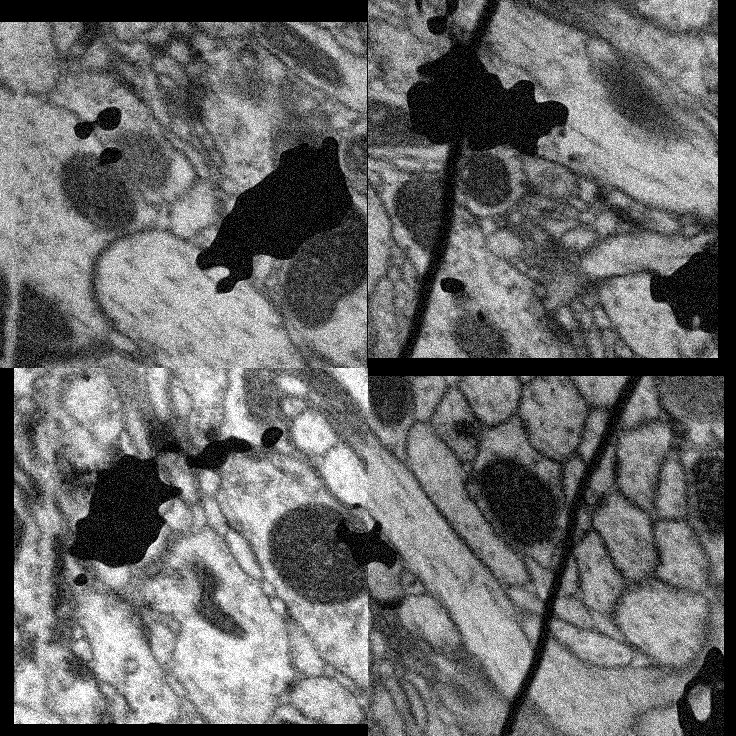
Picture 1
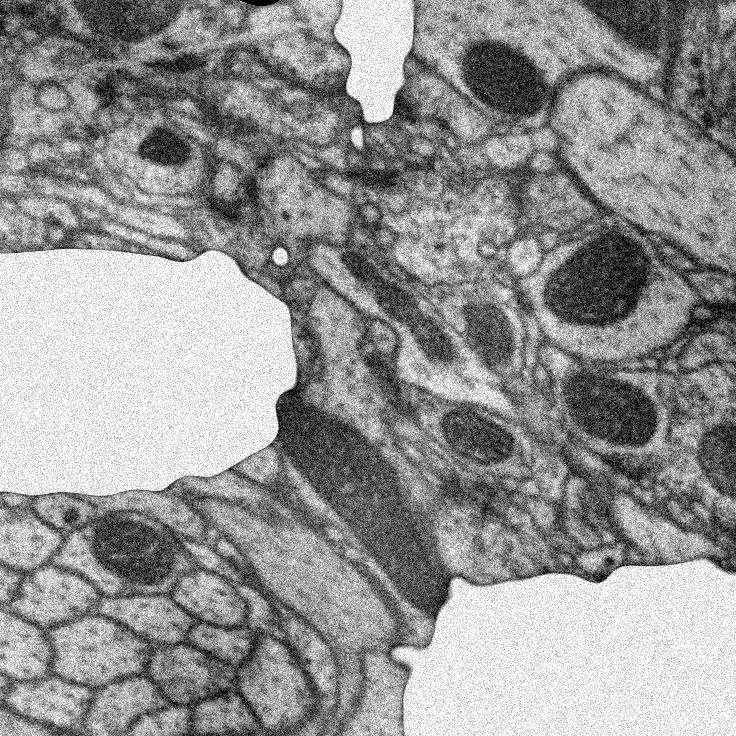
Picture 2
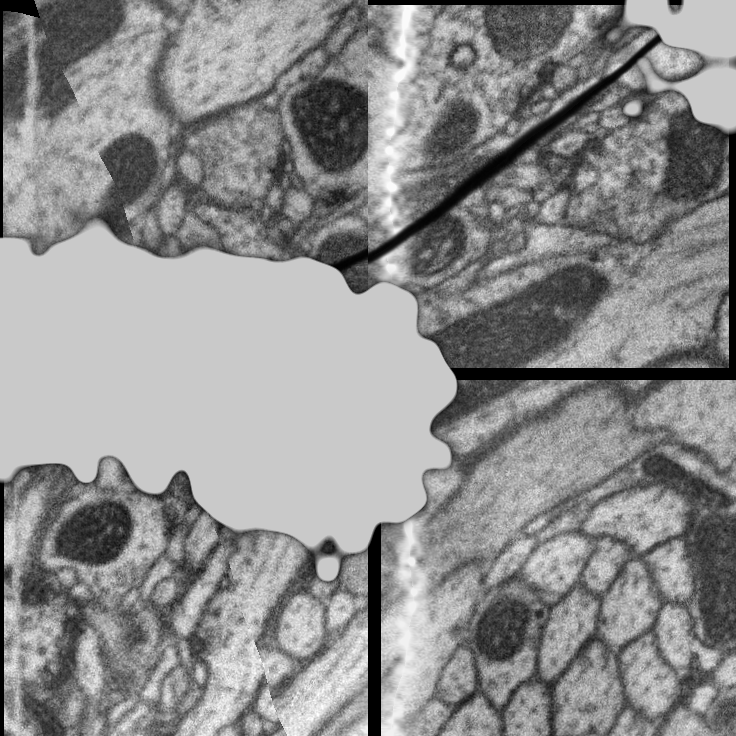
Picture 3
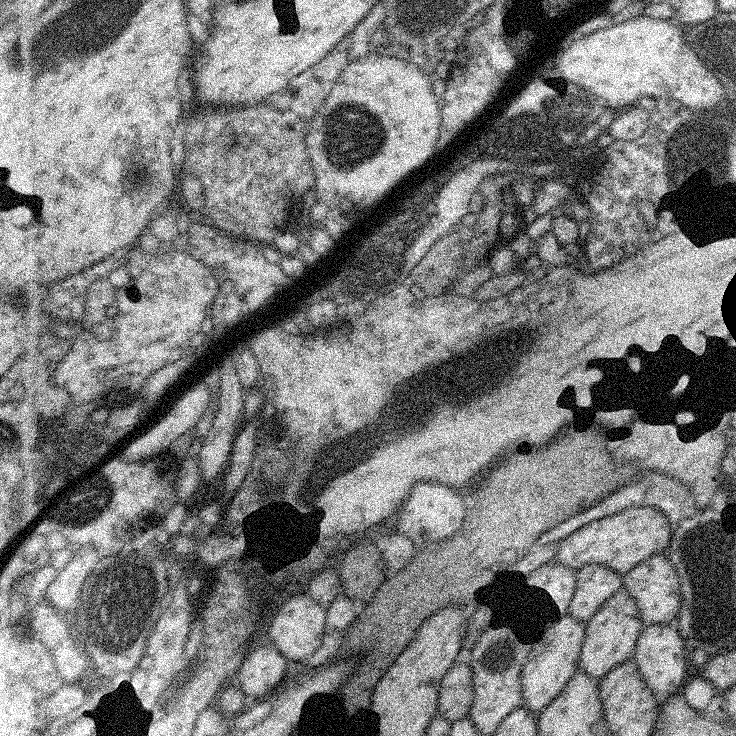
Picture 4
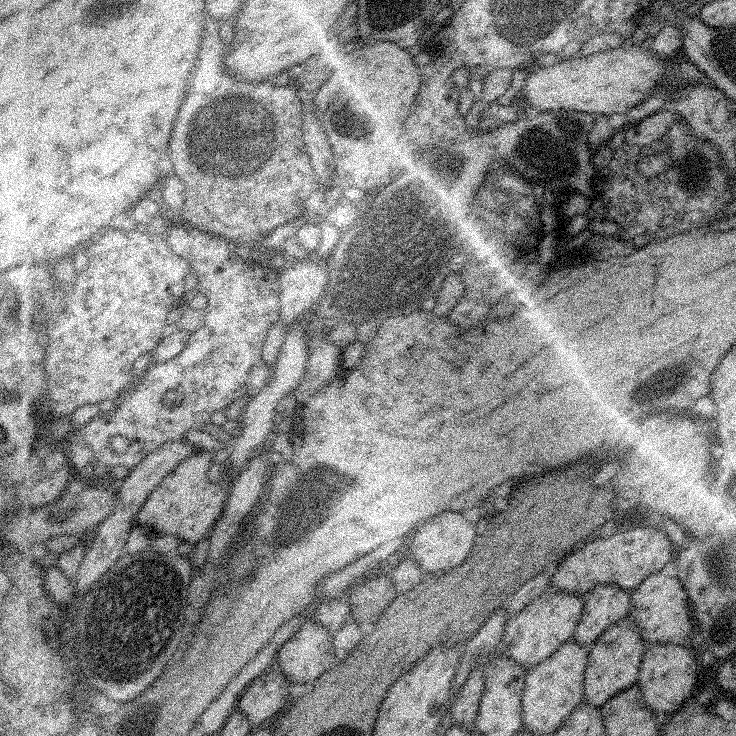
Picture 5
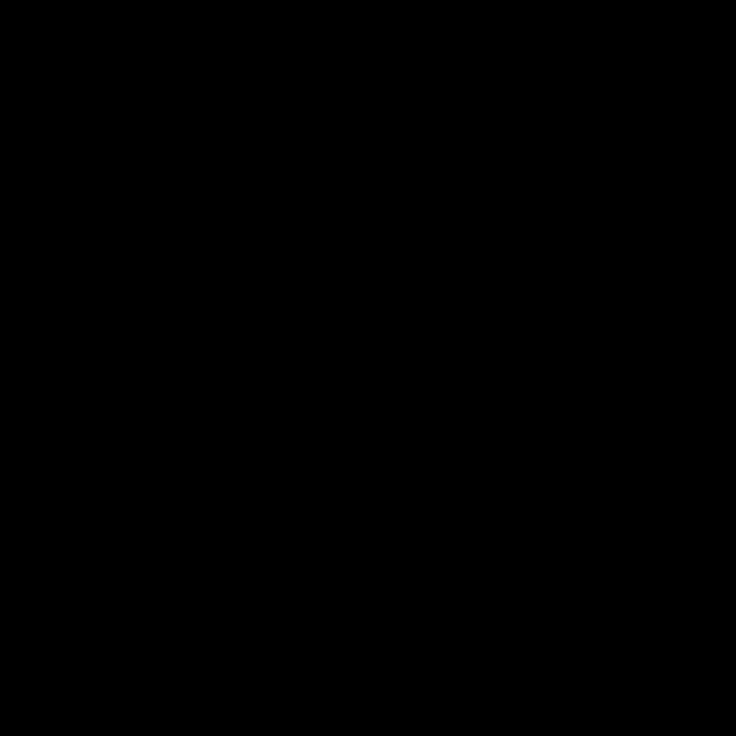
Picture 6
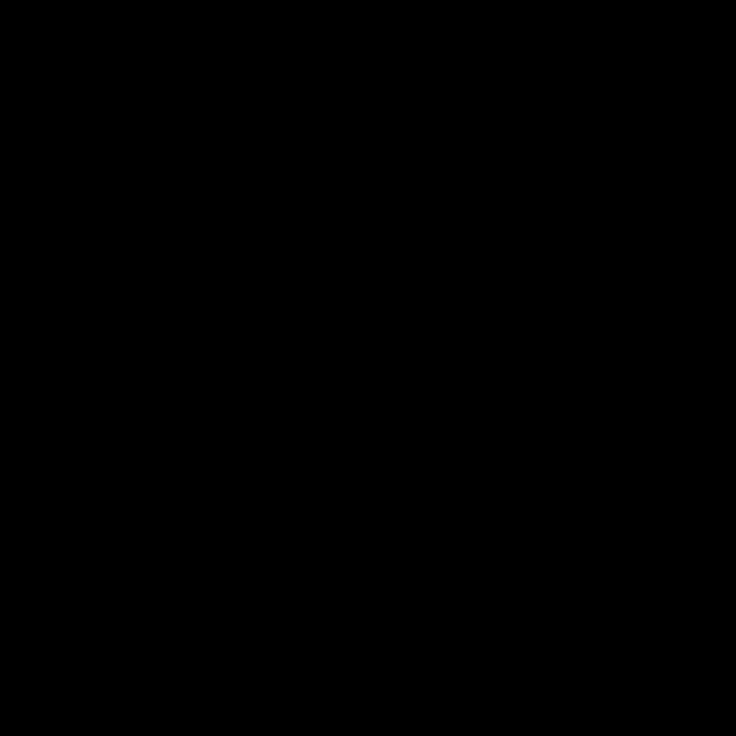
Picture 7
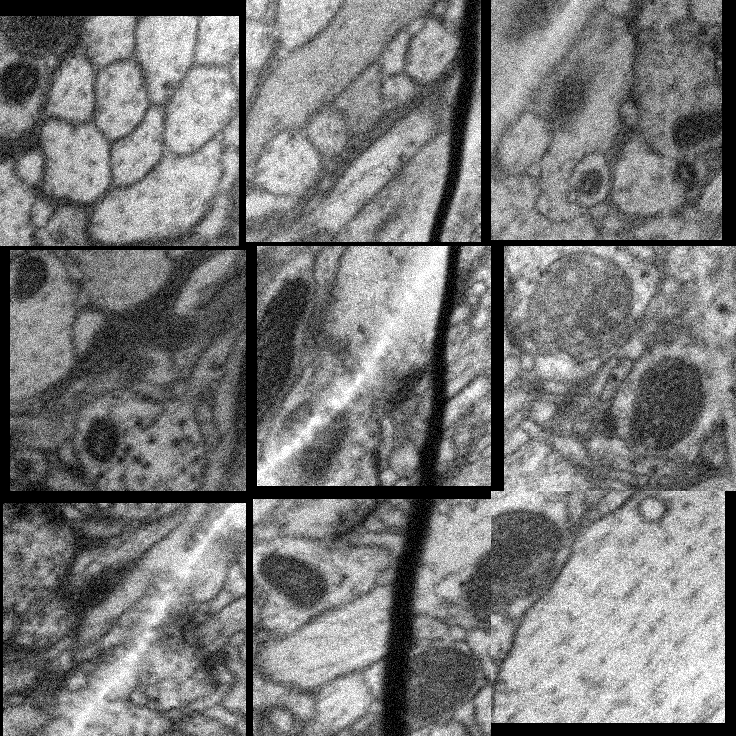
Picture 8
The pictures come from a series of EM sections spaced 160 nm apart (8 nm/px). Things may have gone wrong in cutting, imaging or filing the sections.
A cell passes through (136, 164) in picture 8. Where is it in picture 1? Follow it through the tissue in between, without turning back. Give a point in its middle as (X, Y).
(602, 584)

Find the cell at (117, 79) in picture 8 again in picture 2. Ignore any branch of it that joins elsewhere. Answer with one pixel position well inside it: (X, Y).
(184, 676)

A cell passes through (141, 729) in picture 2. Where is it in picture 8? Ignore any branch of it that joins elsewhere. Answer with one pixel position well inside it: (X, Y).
(70, 98)

